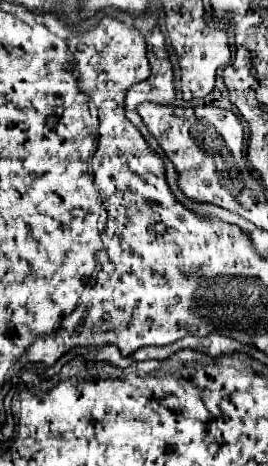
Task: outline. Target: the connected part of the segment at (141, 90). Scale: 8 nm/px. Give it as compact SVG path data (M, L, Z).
M171 64L165 70L153 70L153 74L151 74L151 78L147 82L135 84L131 88L131 96L133 96L133 102L125 102L127 114L131 110L135 110L143 102L157 102L157 104L169 106L173 102L173 98L175 98Z

